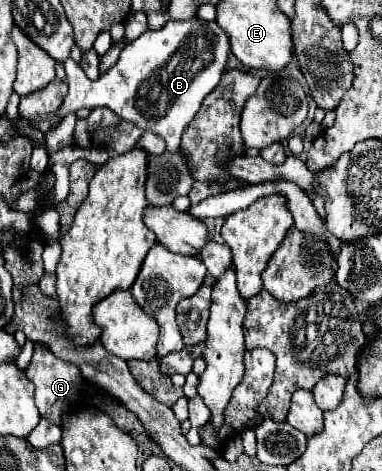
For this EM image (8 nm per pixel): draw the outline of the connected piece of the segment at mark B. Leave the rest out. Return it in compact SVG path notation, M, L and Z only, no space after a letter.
M199 18L169 20L161 30L147 30L135 42L127 44L121 50L119 62L97 80L89 80L81 66L67 58L65 72L69 92L55 116L63 120L79 108L93 110L107 106L121 120L161 136L169 152L179 152L181 134L195 118L203 98L221 82L229 52L229 36L217 22Z

